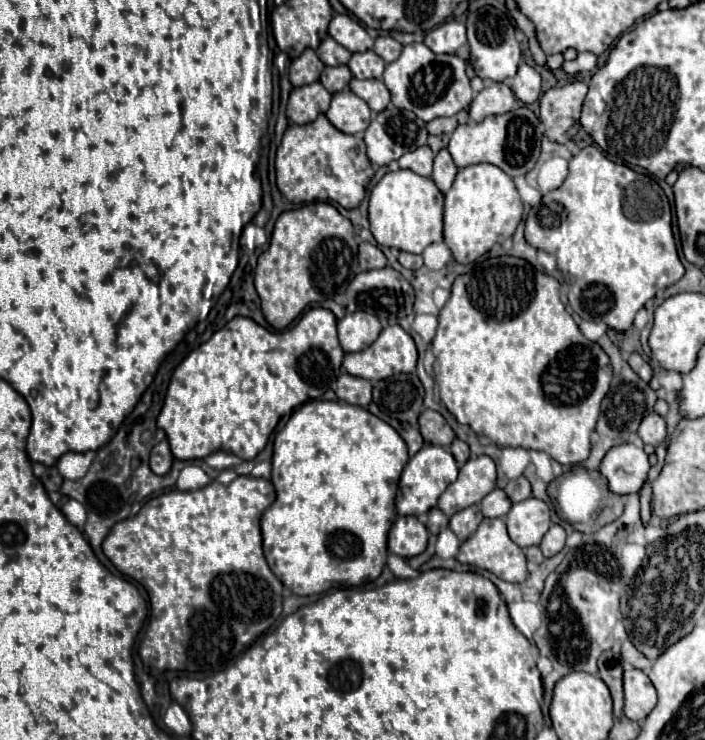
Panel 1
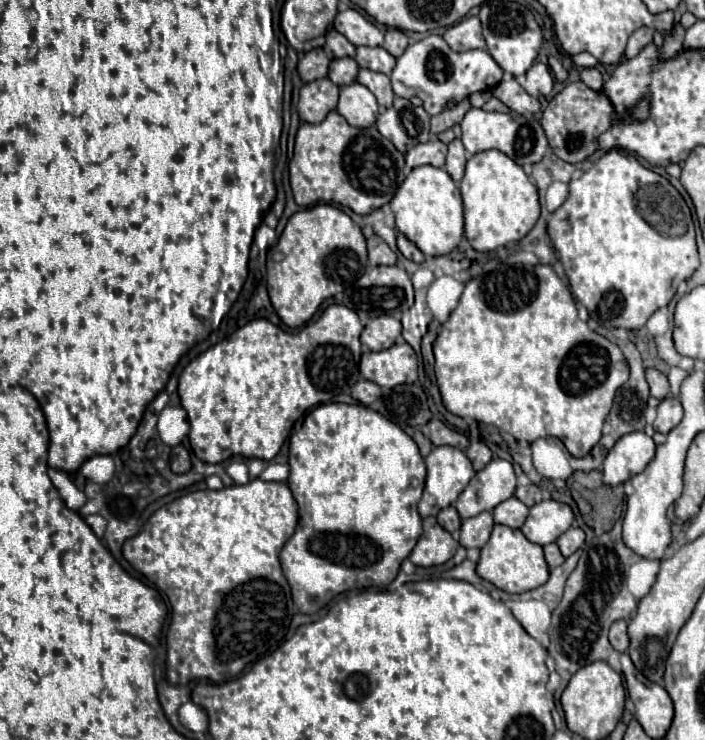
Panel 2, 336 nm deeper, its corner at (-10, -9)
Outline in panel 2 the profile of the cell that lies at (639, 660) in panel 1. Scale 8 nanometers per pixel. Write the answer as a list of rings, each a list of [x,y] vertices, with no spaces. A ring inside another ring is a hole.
[[[615,622],[609,632],[609,642],[617,652],[627,652],[629,648],[629,636],[627,636],[627,622]]]

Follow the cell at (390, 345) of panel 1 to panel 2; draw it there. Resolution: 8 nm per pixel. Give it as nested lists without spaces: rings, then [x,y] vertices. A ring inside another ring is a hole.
[[[399,340],[387,350],[363,352],[359,372],[365,380],[371,380],[385,388],[411,384],[417,380],[417,354],[407,342]]]

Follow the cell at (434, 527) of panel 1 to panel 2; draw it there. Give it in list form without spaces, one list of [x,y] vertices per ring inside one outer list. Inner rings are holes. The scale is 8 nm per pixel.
[[[447,506],[443,508],[439,514],[437,514],[437,522],[447,530],[447,532],[455,532],[461,528],[461,518],[457,514],[457,510],[453,506]]]

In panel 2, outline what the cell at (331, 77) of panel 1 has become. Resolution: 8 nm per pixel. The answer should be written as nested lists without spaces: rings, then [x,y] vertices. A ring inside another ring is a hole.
[[[339,58],[339,60],[333,60],[329,66],[329,80],[335,86],[347,86],[357,80],[357,72],[359,72],[359,66],[353,58]]]

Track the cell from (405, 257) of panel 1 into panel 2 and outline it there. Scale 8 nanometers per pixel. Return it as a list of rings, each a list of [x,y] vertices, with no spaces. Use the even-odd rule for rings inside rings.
[[[399,234],[399,236],[397,236],[397,248],[401,250],[401,254],[403,254],[407,260],[413,260],[413,262],[417,262],[417,264],[425,262],[423,252],[421,252],[413,242],[409,242],[403,234]]]

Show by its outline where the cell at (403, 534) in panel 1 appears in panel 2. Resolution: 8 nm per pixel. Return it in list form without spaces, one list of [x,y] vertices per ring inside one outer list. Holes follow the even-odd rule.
[[[433,516],[423,520],[423,534],[413,548],[409,560],[415,566],[437,566],[447,562],[455,554],[457,544],[453,542],[451,534],[443,530]]]

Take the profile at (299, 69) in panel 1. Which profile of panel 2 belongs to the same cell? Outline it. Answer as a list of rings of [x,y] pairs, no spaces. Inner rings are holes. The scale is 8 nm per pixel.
[[[317,48],[317,50],[311,50],[301,56],[297,72],[303,82],[313,82],[313,80],[325,78],[327,68],[329,68],[329,58],[325,56],[325,52],[321,48]]]

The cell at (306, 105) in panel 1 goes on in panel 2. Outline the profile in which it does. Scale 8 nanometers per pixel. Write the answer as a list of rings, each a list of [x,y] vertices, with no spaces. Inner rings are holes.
[[[321,78],[315,82],[309,82],[301,88],[299,94],[299,118],[307,124],[319,124],[325,120],[325,116],[335,110],[339,98],[339,88],[329,80]]]

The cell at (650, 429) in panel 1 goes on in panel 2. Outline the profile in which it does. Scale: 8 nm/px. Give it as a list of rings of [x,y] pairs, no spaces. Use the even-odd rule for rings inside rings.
[[[667,396],[665,400],[661,400],[659,408],[657,408],[657,418],[653,422],[653,428],[655,432],[661,432],[661,434],[669,434],[683,418],[683,408],[681,408],[681,402],[673,396]]]

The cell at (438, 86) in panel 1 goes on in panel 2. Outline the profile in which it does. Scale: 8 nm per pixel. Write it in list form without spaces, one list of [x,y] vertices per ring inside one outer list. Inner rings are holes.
[[[431,34],[415,44],[411,44],[403,56],[397,60],[391,72],[391,86],[399,98],[421,98],[427,114],[435,116],[447,108],[447,102],[459,104],[479,90],[493,90],[503,78],[503,70],[485,50],[469,50],[455,54],[441,36]]]

